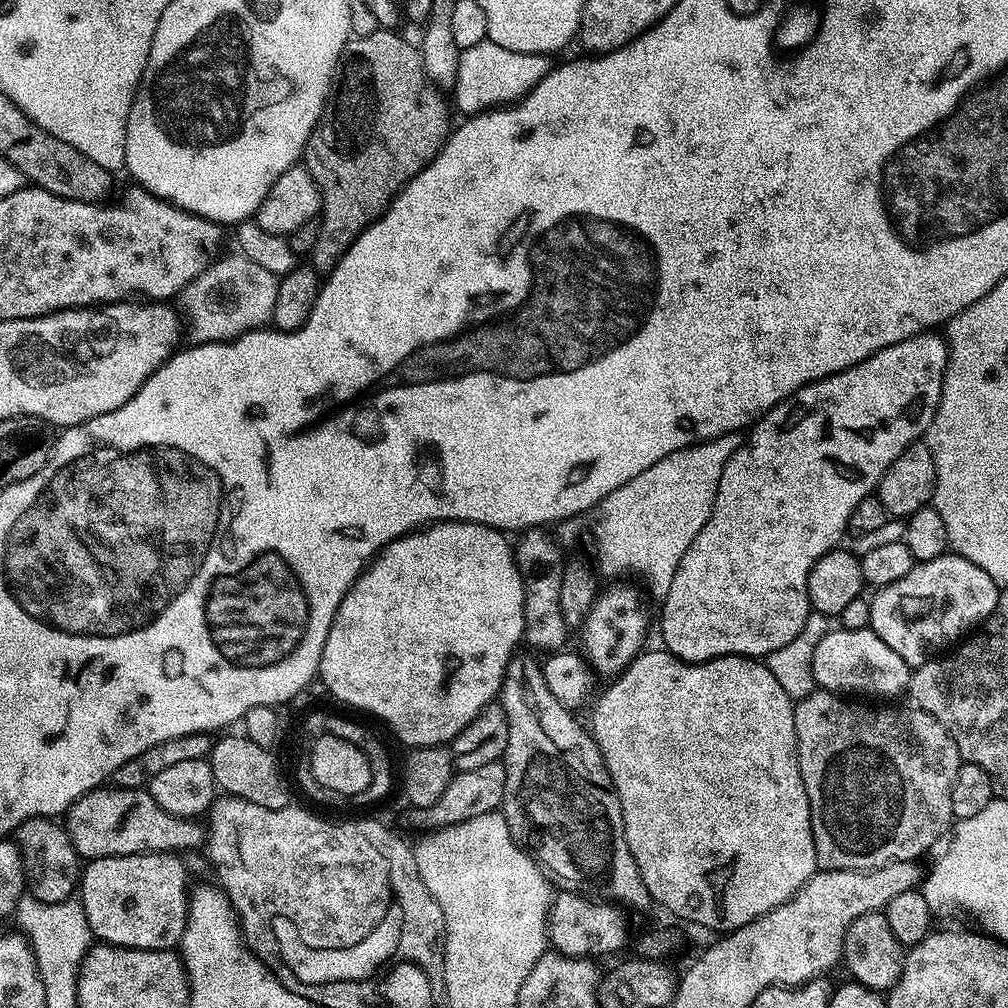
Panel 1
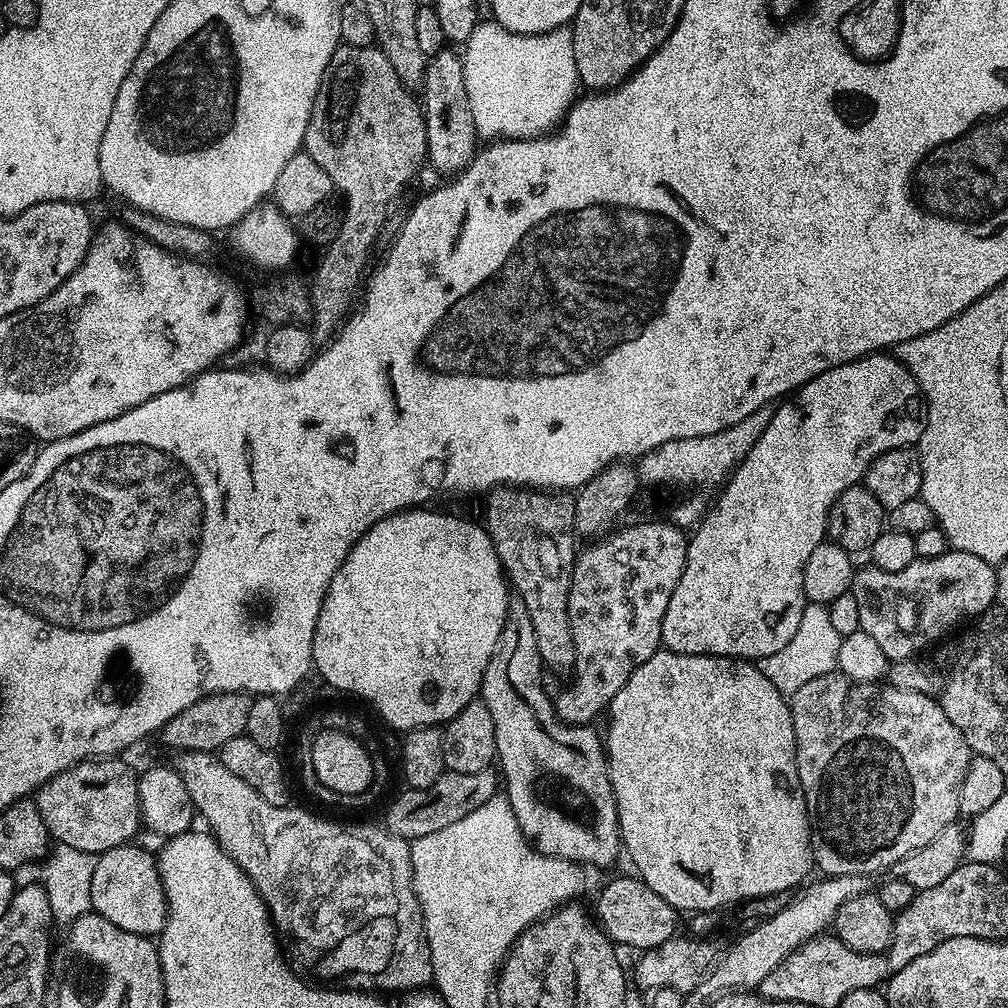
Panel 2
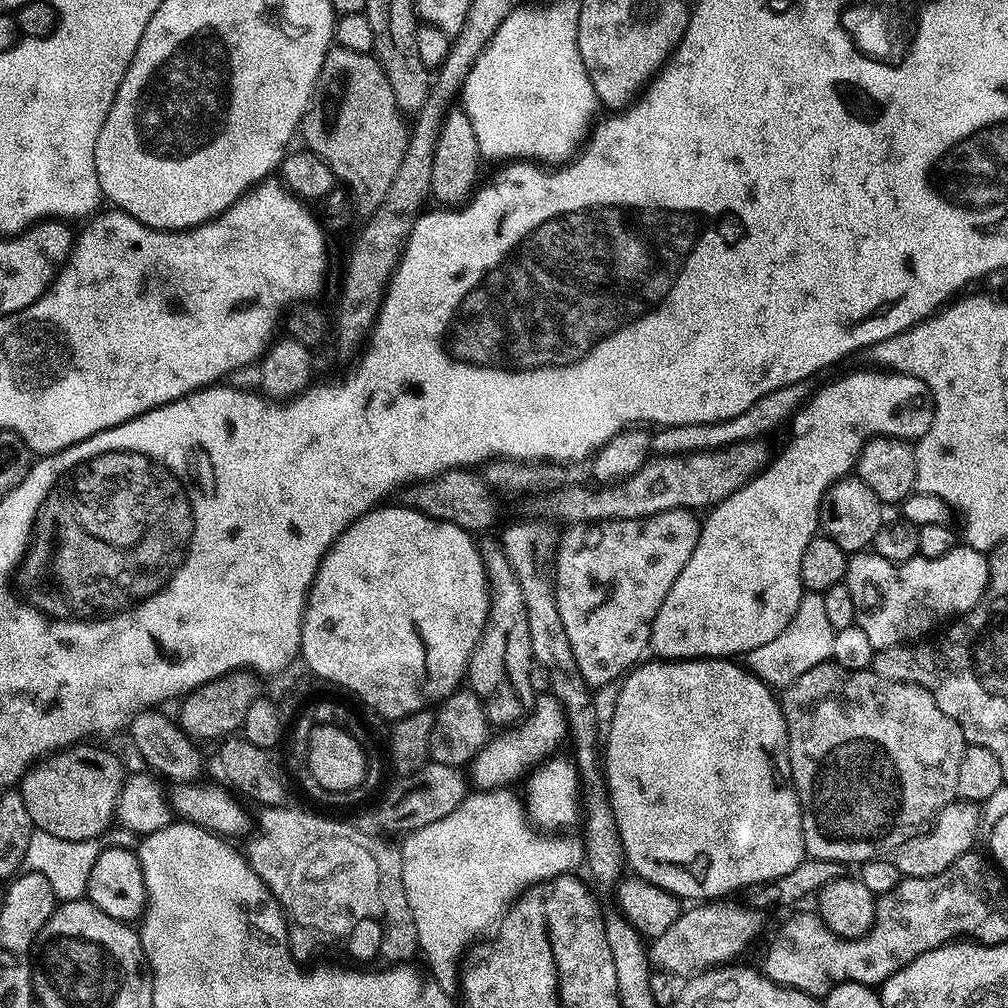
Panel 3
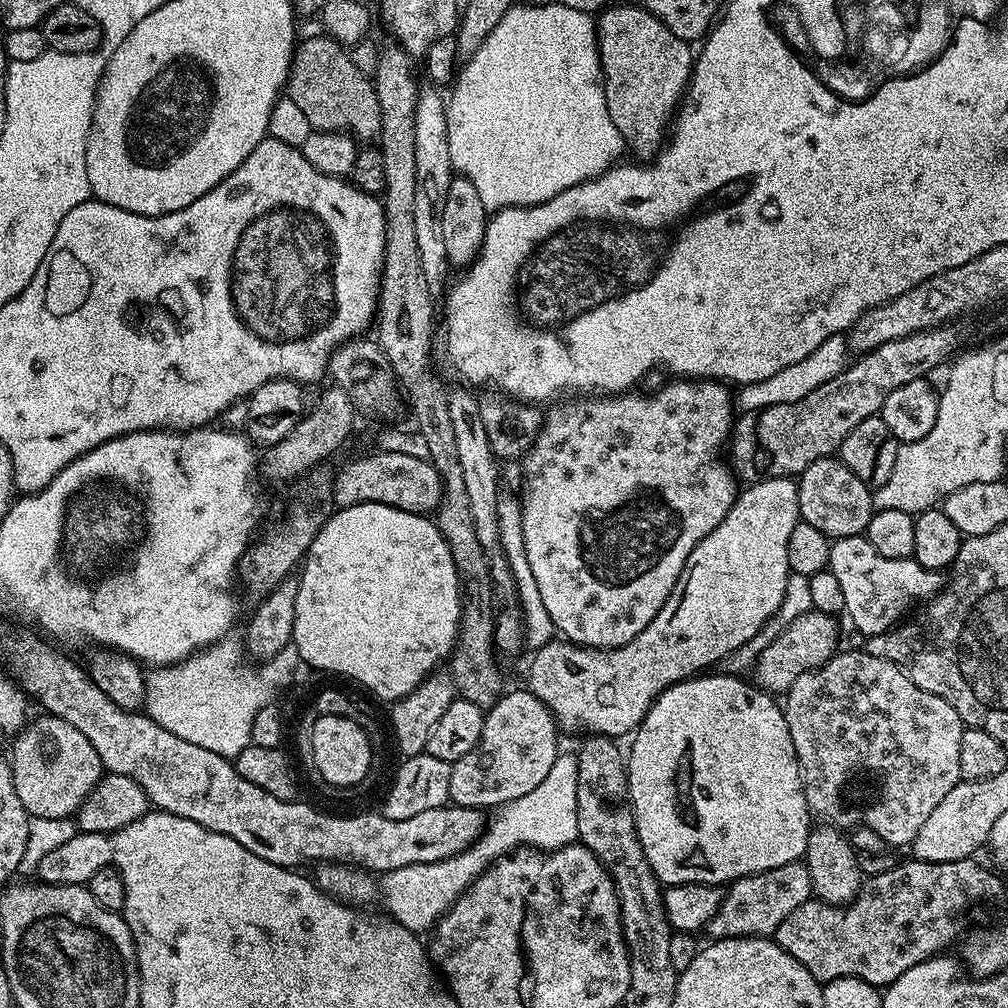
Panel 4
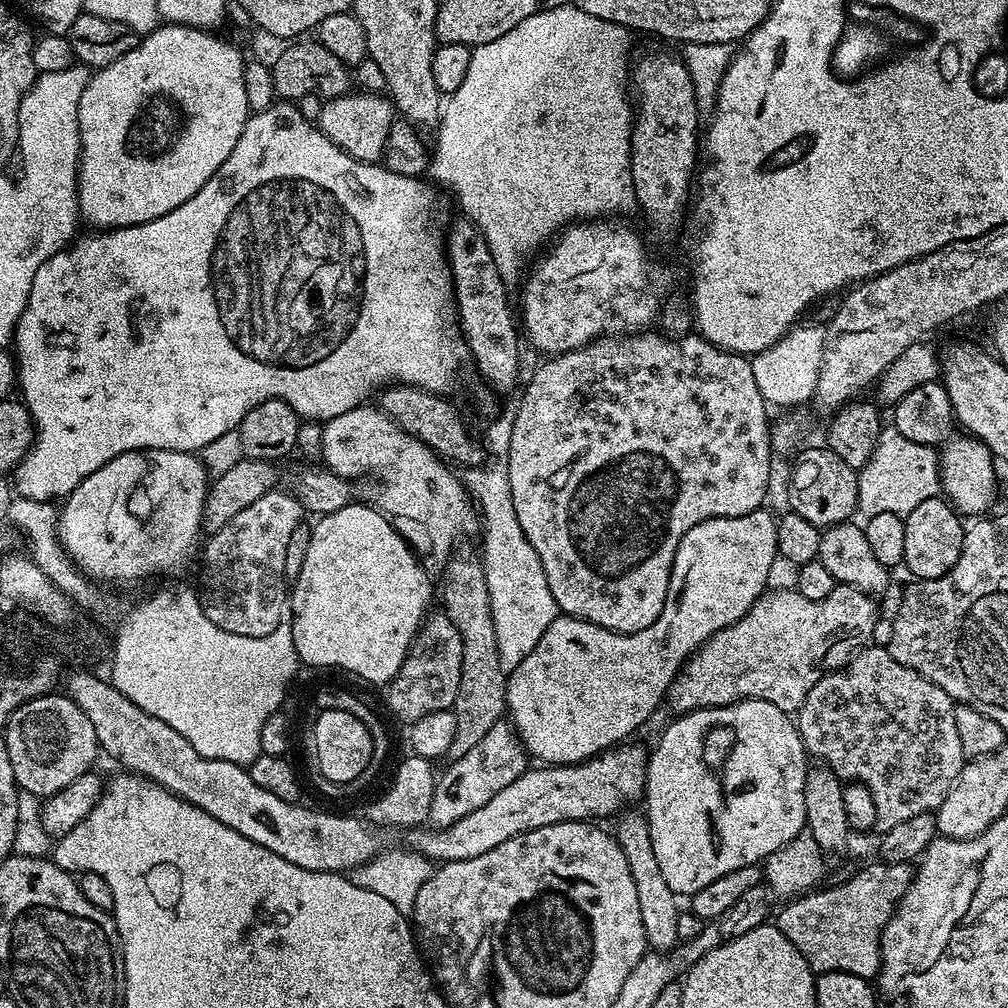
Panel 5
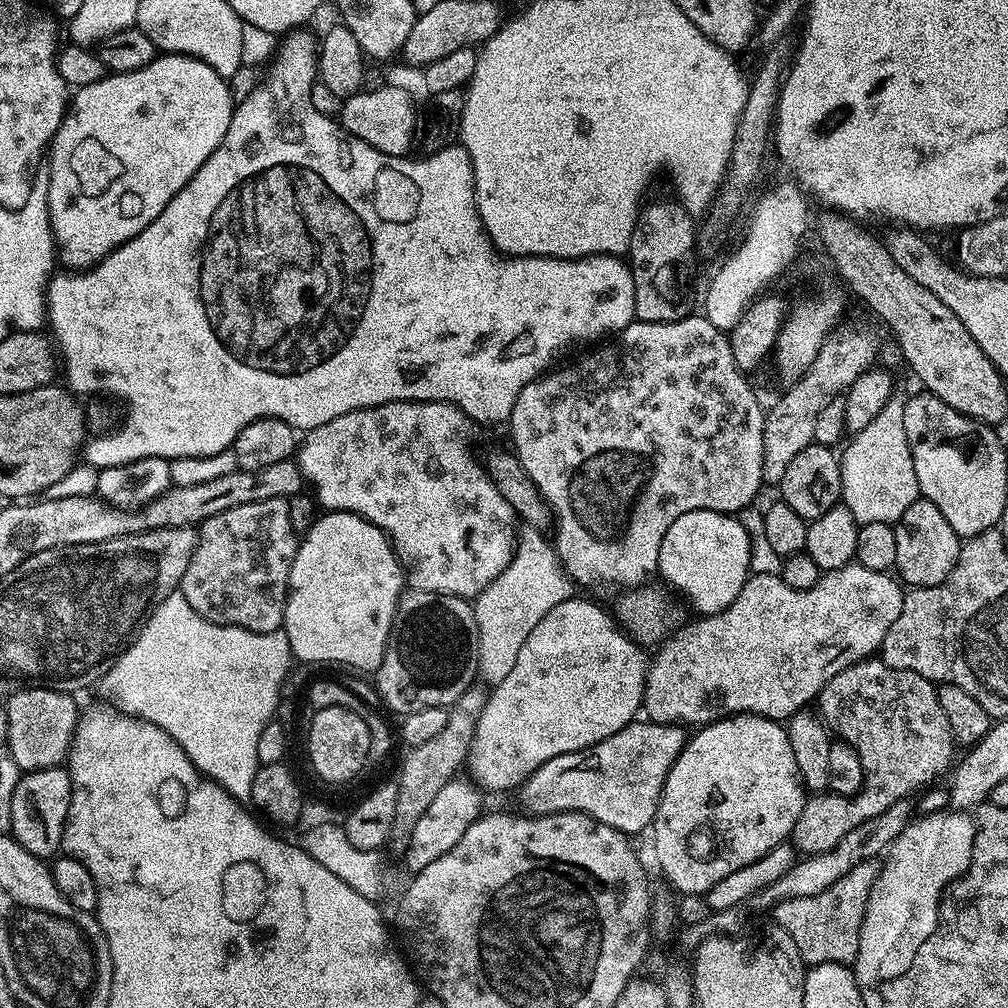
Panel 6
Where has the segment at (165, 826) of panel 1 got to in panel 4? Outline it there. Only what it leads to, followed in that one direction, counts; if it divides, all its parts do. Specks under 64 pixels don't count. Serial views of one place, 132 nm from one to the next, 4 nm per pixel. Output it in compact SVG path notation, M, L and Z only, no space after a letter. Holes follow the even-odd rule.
M40 714L37 720L29 719L12 744L12 777L14 790L22 798L22 806L29 817L66 819L75 817L84 799L105 775L104 763L98 758L98 750L75 726L70 726L57 716Z

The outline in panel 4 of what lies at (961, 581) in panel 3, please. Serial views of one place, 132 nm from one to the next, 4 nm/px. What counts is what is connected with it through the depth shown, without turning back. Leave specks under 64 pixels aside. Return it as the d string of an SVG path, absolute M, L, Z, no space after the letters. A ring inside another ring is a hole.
M864 534L835 537L832 540L827 571L832 572L842 585L842 595L846 598L844 612L864 638L877 636L895 628L905 619L904 611L911 604L919 605L931 600L946 584L943 571L923 568L915 558L882 558L882 554L878 554L878 550L870 546L867 535Z

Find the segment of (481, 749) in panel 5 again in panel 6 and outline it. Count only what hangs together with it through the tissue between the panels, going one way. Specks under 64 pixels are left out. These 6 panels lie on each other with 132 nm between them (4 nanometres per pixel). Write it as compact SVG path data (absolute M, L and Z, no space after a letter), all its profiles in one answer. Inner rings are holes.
M460 776L446 782L446 786L442 786L442 791L434 797L434 802L426 806L426 814L418 818L412 836L408 839L406 859L409 873L418 873L426 866L430 866L430 862L442 858L442 854L446 854L446 850L450 850L458 842L458 838L462 838L466 830L479 819L482 812L481 791L471 779L469 780Z

